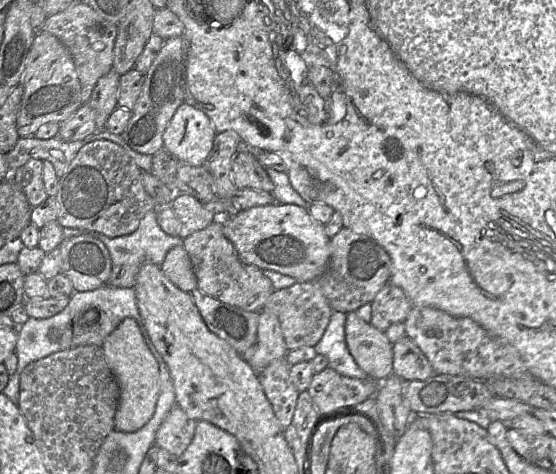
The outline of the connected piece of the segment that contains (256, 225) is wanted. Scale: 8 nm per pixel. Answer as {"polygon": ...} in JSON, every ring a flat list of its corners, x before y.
{"polygon":[[274,202,239,210,221,218,224,235,244,263,288,275,298,282,315,281,327,269,330,238,325,233,325,224,316,221,307,207]]}

